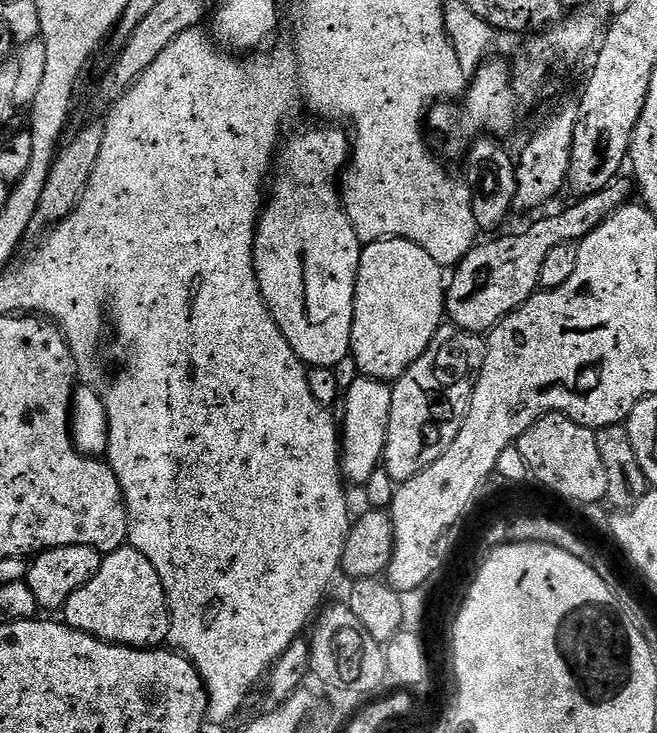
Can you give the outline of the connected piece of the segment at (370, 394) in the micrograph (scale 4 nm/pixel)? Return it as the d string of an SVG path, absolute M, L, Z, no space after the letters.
M357 375L356 381L351 384L349 388L343 393L342 396L342 409L344 408L344 424L342 420L342 431L340 432L340 471L343 479L347 481L349 485L356 484L356 486L362 486L370 478L370 474L374 474L382 464L384 459L384 447L386 446L386 434L388 433L388 427L390 426L390 402L392 401L392 384L375 380L369 376Z

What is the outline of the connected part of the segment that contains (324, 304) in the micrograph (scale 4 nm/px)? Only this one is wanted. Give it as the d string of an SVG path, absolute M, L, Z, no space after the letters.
M324 127L328 128L308 128L305 132L290 137L289 140L287 137L286 143L279 149L278 167L275 169L274 179L270 184L270 199L263 205L260 219L256 222L256 237L254 238L254 250L252 251L254 254L254 270L258 278L258 286L264 299L264 305L268 307L268 313L274 318L278 330L282 330L286 342L290 342L290 350L294 350L294 354L298 354L298 358L308 368L336 368L338 362L349 359L352 350L352 327L354 326L354 290L356 289L358 266L360 265L362 251L358 234L350 222L348 213L344 211L341 193L337 191L337 177L345 171L350 160L350 136L343 127Z

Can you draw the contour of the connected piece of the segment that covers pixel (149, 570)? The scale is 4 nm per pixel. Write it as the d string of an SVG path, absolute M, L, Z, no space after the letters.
M131 546L119 548L116 552L107 553L104 556L102 566L98 570L98 574L94 574L94 578L90 578L90 582L86 582L86 586L82 586L78 590L74 590L74 594L70 594L68 601L64 603L62 609L63 623L70 628L76 628L80 632L85 632L91 636L97 636L99 640L104 640L107 644L125 644L127 648L158 648L161 647L168 639L168 599L164 593L162 582L158 578L158 570L154 570L154 566L148 559L140 553L140 551Z

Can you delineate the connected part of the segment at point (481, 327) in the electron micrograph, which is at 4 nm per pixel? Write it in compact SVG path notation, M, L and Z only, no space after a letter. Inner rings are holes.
M617 179L607 184L593 196L581 196L573 208L544 216L533 228L520 232L517 236L504 236L489 244L477 243L462 258L451 273L446 284L446 316L457 328L477 334L487 334L515 308L521 308L540 288L542 261L554 246L562 246L586 239L610 214L629 203L634 196L631 179ZM633 192L633 196L632 196Z

